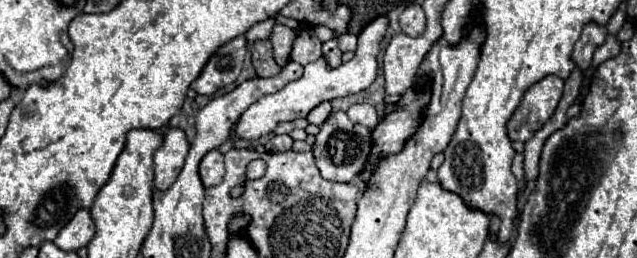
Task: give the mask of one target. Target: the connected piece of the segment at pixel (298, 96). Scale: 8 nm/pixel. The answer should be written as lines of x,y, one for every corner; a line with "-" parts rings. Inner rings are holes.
377,17
375,21
371,21
359,35
359,45
355,51
355,57
349,63
343,63
337,69
331,69
325,65
325,59
317,59
315,63
305,65
305,73
301,79
291,81
285,89
281,89
279,93
273,95
263,95
259,101
255,101
241,117
237,123
237,135
241,139
259,139
263,135
269,135
275,131
275,127
279,123
285,121
295,121
299,117
307,117
307,113
317,107
323,101
333,101
337,97
345,97
351,93
359,93
363,89
367,89
377,75
377,53
379,53
379,43
381,37
387,29
389,21
387,17

